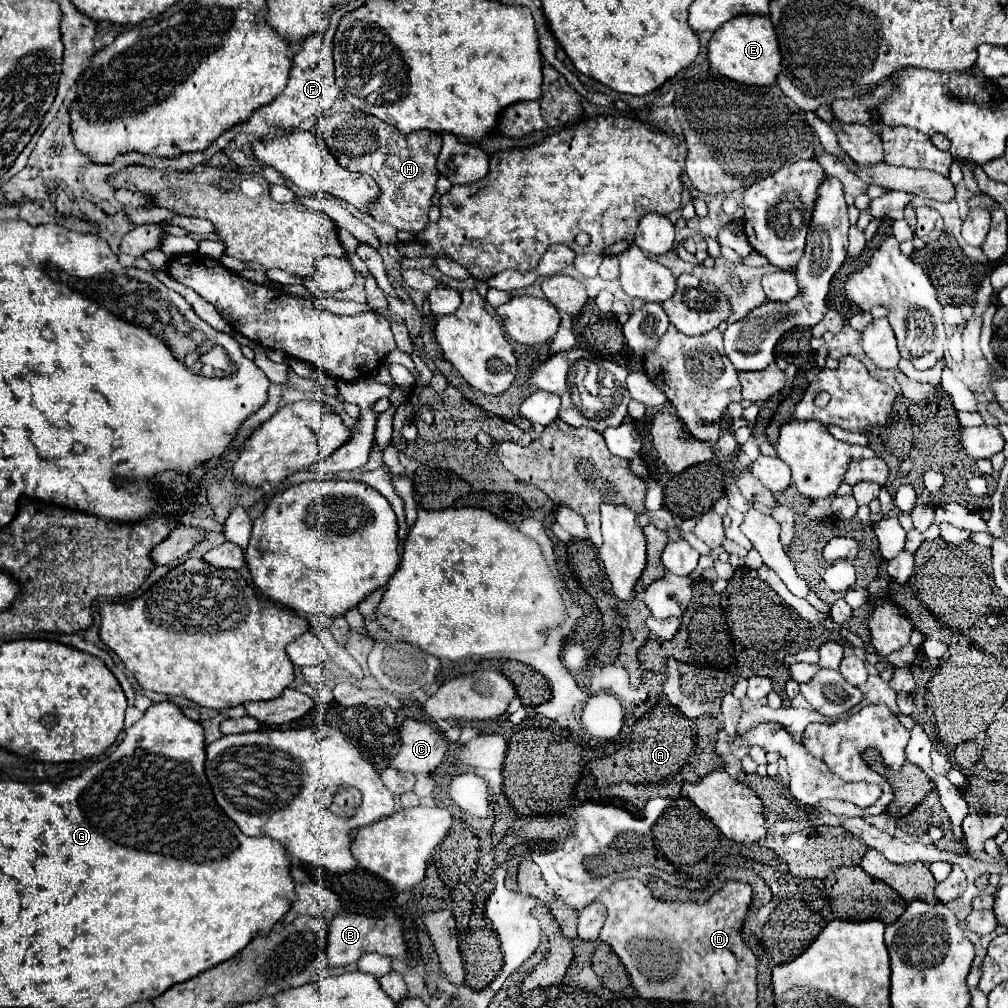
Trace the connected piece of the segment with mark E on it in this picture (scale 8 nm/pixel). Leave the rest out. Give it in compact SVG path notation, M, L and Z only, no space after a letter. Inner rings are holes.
M742 14L728 20L710 38L706 56L708 56L710 68L742 84L770 86L774 84L776 74L780 72L780 48L778 48L778 40L768 16Z

